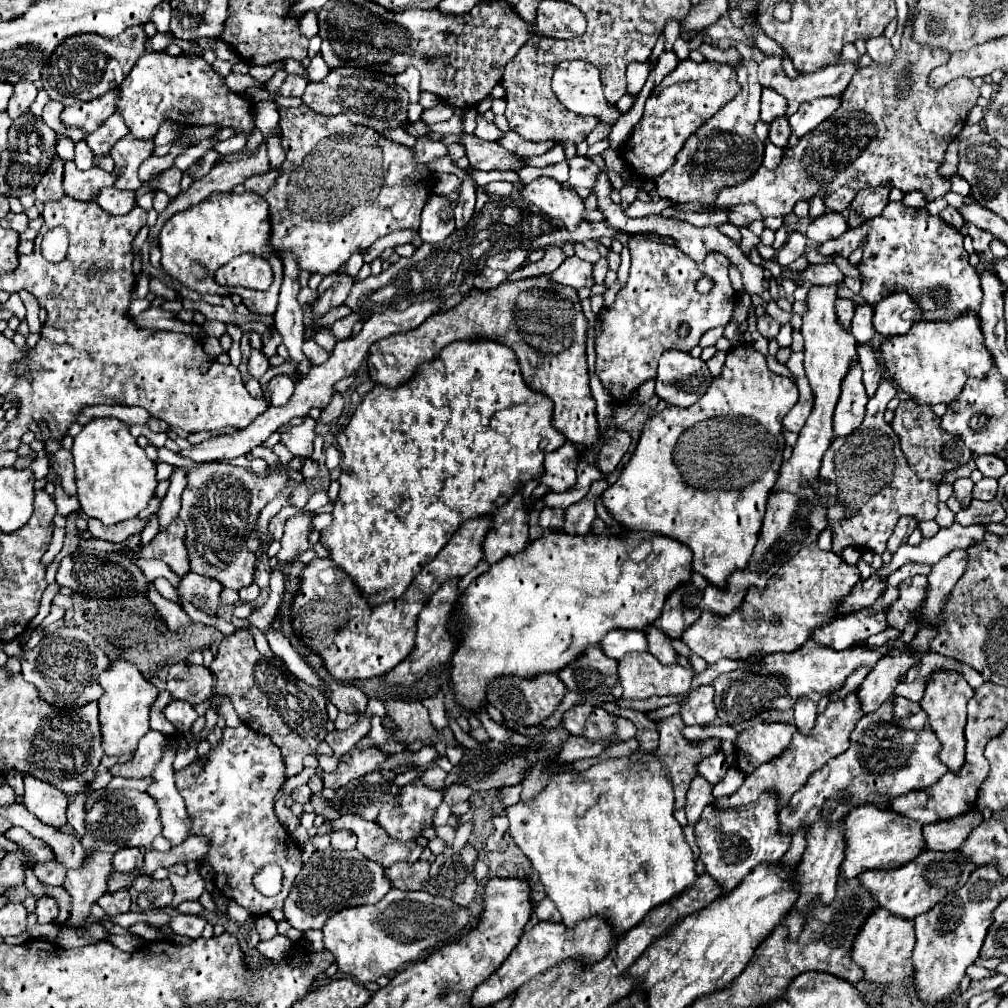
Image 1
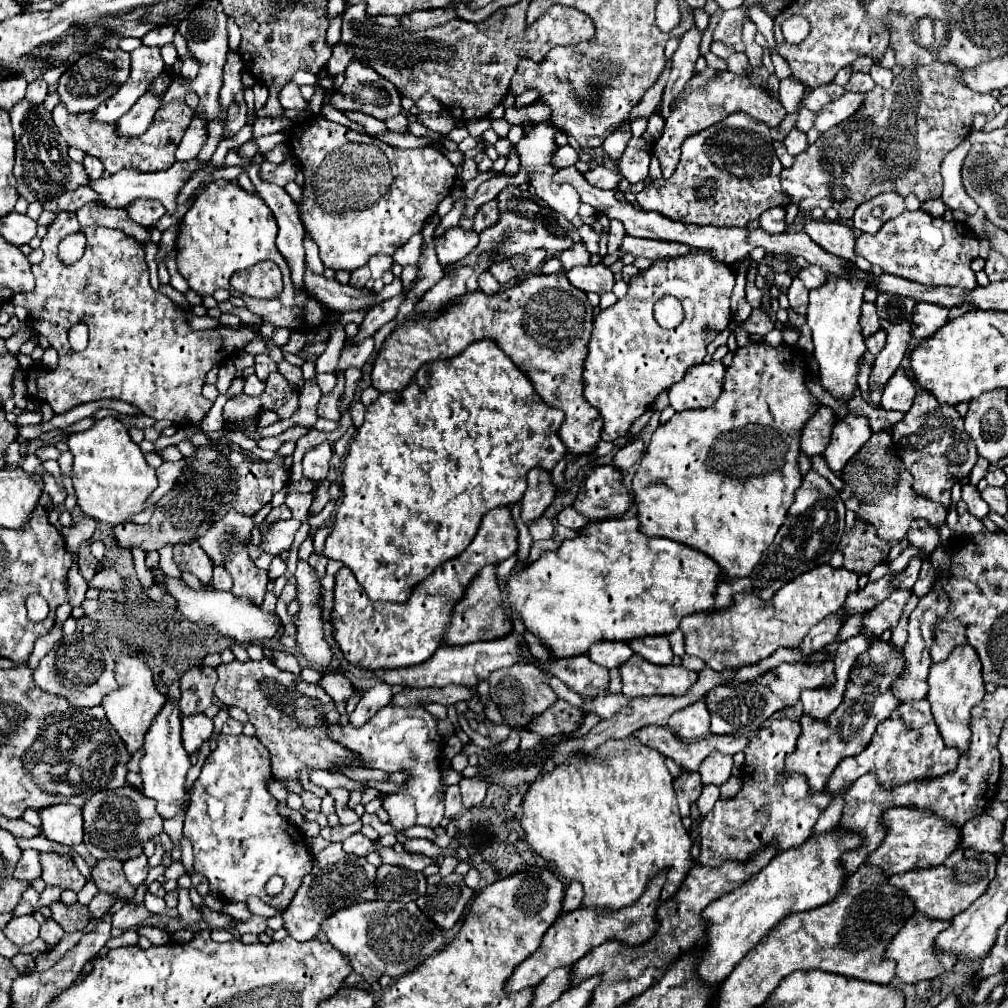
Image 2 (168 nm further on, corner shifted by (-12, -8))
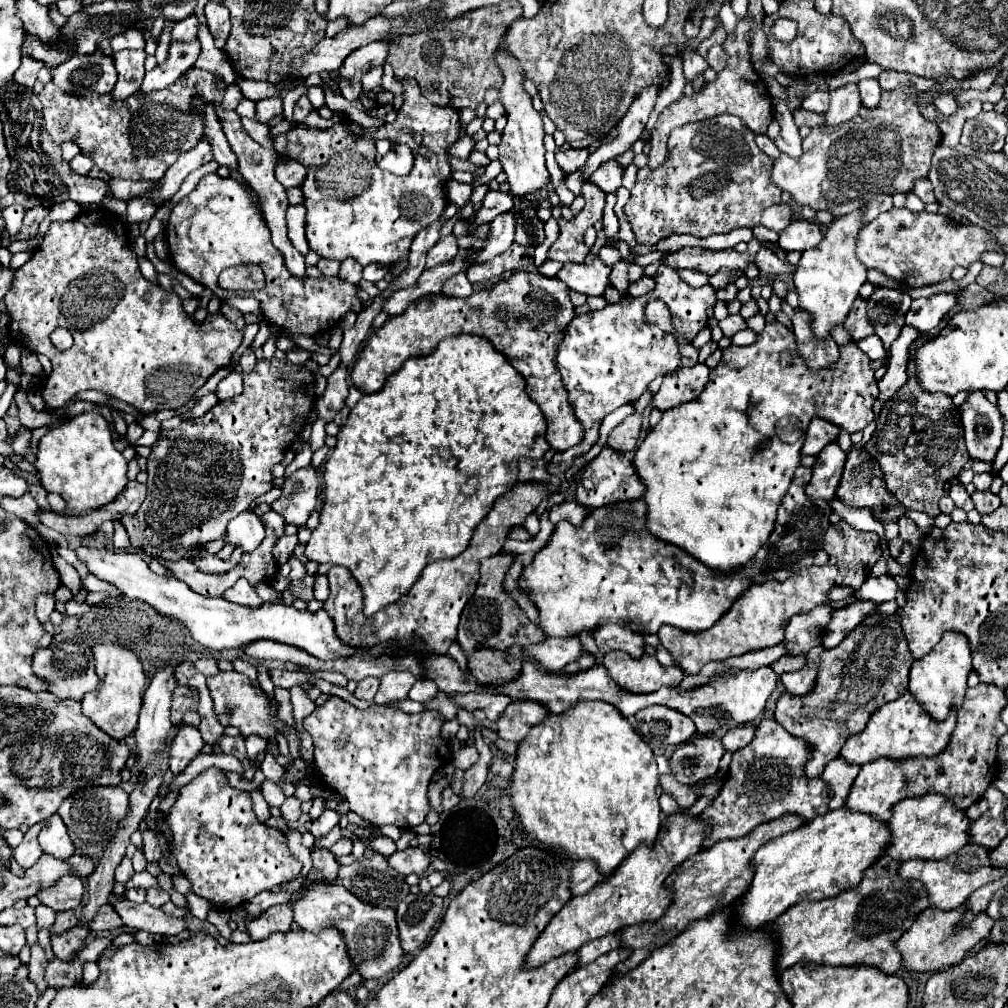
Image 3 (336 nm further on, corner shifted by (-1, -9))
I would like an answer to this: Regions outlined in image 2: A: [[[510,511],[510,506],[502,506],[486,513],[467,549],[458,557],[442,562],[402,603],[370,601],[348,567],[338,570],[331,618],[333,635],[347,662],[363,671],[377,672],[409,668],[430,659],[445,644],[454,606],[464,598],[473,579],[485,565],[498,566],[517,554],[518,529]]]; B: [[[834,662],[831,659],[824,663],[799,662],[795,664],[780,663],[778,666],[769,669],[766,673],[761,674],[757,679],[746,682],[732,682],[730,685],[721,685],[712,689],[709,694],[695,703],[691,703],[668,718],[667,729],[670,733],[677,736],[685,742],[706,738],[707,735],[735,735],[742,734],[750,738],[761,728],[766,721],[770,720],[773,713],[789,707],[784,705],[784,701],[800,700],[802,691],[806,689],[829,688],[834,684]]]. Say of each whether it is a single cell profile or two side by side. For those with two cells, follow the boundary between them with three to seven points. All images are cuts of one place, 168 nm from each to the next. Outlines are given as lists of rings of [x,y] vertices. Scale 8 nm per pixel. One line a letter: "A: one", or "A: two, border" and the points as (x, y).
A: one
B: two, border (705, 698), (705, 706), (710, 718), (710, 733)

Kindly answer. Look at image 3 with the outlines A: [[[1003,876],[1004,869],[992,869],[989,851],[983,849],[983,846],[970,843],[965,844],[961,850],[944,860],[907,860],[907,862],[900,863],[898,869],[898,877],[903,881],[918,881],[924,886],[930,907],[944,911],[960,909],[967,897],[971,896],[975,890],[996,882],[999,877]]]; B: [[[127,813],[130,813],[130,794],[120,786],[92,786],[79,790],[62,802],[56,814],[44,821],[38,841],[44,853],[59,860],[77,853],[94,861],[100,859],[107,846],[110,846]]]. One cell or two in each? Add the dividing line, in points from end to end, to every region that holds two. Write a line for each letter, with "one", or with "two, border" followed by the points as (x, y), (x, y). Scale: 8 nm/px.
A: one
B: two, border (56, 812), (66, 827), (74, 847), (74, 852)

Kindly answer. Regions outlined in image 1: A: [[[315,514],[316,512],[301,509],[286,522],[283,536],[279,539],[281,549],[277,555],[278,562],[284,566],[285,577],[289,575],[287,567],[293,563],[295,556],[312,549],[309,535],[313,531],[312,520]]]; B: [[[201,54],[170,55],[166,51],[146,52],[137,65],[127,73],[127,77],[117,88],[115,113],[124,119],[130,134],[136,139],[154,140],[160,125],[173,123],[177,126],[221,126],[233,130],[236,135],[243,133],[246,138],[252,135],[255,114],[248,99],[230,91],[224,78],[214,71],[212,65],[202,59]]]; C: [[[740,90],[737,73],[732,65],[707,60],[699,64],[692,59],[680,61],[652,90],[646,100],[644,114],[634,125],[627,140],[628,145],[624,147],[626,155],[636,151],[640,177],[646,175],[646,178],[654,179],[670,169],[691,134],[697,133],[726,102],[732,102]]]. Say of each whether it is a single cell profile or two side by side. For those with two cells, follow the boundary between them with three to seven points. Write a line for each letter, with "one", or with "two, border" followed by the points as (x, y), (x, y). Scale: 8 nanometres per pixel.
A: one
B: one
C: one

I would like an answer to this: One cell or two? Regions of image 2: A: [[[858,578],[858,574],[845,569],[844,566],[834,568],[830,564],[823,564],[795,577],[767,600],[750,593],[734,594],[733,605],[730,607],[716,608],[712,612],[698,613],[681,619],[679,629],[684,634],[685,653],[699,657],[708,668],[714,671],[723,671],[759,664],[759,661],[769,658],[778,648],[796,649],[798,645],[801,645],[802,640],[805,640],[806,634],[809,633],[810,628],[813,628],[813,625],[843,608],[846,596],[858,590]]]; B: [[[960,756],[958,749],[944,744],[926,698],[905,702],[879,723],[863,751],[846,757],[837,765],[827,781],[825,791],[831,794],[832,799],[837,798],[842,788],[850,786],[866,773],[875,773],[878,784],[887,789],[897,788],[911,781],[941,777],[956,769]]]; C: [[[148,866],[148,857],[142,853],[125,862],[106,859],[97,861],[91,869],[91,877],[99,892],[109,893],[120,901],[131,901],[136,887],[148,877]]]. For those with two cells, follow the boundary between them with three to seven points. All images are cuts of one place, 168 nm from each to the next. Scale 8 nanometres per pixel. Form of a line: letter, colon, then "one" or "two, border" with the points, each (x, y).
A: one
B: one
C: two, border (123, 862), (122, 869), (125, 878), (135, 887)

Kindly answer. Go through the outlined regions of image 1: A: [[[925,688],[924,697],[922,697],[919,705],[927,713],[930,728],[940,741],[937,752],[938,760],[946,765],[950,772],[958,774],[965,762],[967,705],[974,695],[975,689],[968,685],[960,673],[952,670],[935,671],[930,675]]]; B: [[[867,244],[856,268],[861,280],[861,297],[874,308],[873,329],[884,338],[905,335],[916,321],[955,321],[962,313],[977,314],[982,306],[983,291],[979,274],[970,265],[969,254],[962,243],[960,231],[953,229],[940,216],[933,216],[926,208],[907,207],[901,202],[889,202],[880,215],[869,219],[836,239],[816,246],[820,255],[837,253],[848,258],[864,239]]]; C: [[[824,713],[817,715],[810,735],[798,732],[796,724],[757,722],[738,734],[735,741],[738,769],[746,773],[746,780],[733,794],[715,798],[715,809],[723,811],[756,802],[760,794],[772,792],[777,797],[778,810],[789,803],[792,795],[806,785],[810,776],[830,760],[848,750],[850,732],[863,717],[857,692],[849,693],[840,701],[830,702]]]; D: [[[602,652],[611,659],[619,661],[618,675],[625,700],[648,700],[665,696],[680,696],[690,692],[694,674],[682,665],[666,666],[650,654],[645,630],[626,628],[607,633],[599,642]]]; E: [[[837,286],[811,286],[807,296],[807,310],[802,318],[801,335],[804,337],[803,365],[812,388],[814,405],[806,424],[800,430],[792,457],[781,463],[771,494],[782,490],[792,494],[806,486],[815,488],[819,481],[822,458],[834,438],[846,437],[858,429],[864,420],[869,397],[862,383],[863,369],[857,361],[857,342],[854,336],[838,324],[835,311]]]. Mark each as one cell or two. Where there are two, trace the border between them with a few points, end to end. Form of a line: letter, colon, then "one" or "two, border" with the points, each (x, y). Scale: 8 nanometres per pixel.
A: one
B: two, border (873, 306), (891, 292), (902, 291), (917, 305), (921, 311), (921, 319)
C: two, border (797, 731), (791, 738), (789, 745), (780, 754), (772, 760), (760, 764), (747, 776)
D: two, border (648, 652), (629, 652), (619, 662)
E: two, border (856, 360), (848, 367), (840, 384), (840, 392), (832, 417), (832, 430), (835, 437)

